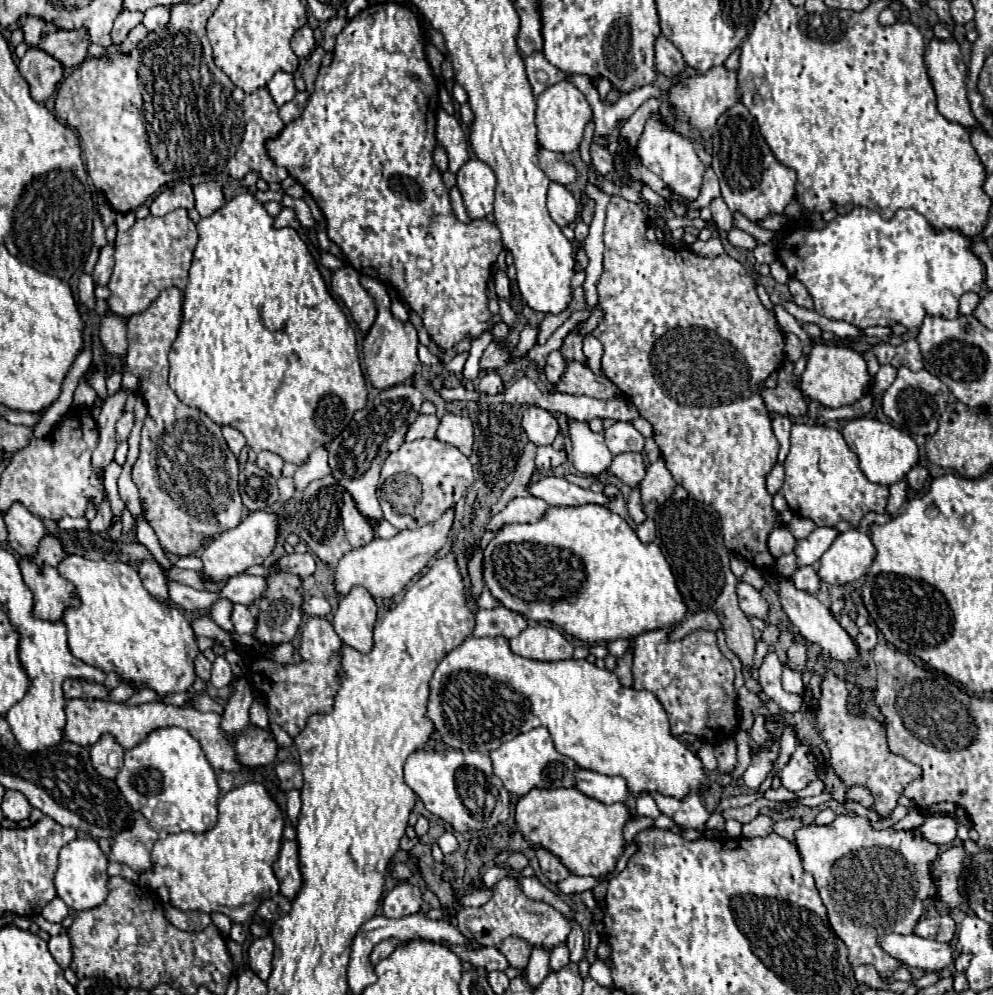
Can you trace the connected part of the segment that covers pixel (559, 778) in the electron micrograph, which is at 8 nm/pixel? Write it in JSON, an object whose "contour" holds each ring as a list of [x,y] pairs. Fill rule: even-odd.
{"contour":[[[535,728],[531,732],[515,736],[513,740],[501,744],[495,752],[491,752],[491,760],[495,774],[515,796],[523,796],[531,788],[573,788],[577,784],[577,764],[569,756],[563,756],[555,750],[553,738],[547,728]]]}

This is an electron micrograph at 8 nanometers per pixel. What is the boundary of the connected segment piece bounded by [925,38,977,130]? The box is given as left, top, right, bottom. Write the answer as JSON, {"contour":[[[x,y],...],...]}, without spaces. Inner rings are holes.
{"contour":[[[933,38],[929,42],[929,48],[925,52],[925,64],[929,70],[929,78],[933,82],[935,94],[937,94],[937,110],[941,116],[945,116],[947,120],[961,124],[963,128],[977,128],[977,120],[969,108],[969,100],[967,100],[967,90],[965,90],[965,78],[967,78],[967,66],[963,64],[959,46],[955,40],[937,40]]]}

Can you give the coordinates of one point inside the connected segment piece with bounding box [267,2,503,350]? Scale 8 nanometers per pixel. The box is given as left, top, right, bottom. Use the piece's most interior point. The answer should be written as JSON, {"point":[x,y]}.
{"point":[363,148]}

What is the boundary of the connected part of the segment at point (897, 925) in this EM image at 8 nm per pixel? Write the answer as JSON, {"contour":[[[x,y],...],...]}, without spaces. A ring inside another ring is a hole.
{"contour":[[[845,814],[837,816],[829,826],[801,826],[795,832],[795,842],[803,860],[803,868],[815,876],[817,890],[823,898],[823,904],[827,906],[829,924],[849,950],[851,966],[857,968],[861,964],[871,964],[879,970],[881,976],[891,974],[899,966],[899,960],[887,956],[877,946],[877,934],[913,932],[913,926],[923,914],[923,900],[931,898],[931,884],[927,884],[927,872],[931,872],[931,864],[935,856],[939,856],[939,846],[923,838],[913,838],[911,832],[895,832],[893,828],[881,832],[871,830],[867,818]]]}

